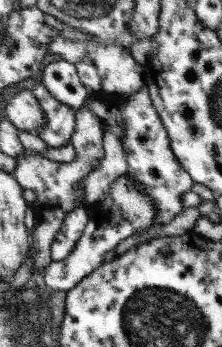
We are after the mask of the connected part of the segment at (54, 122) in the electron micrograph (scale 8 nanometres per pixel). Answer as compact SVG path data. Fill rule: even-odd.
M42 83L33 85L33 95L43 106L45 111L45 126L37 131L50 147L63 147L75 134L76 109L59 101Z

